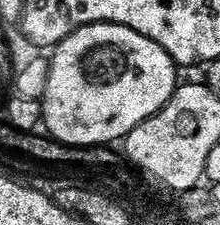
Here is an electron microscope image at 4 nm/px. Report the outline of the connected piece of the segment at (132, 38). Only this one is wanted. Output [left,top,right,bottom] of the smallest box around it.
[42,23,177,147]

